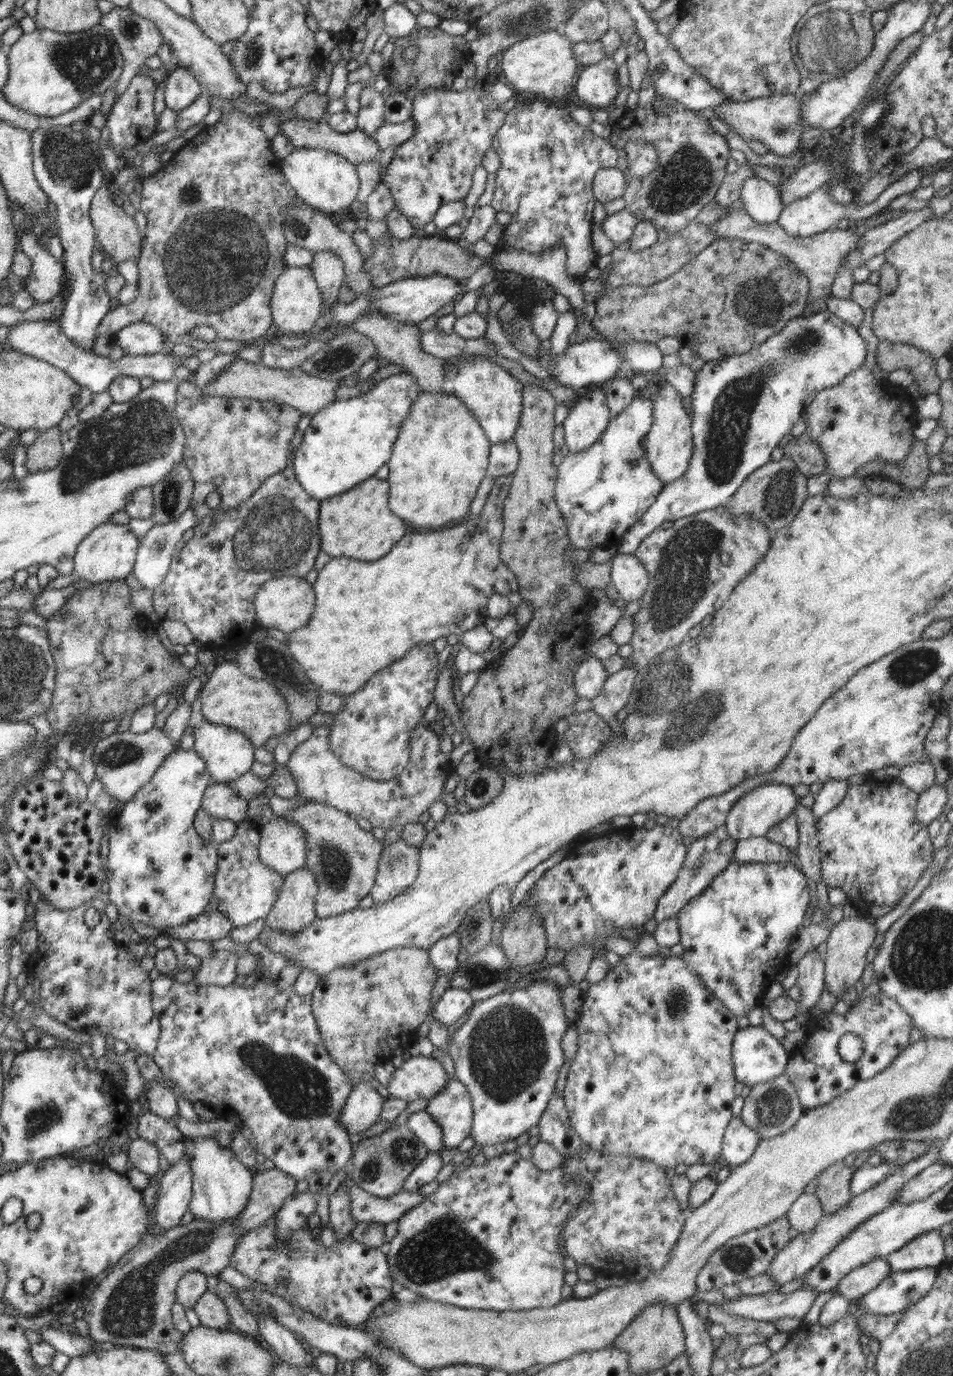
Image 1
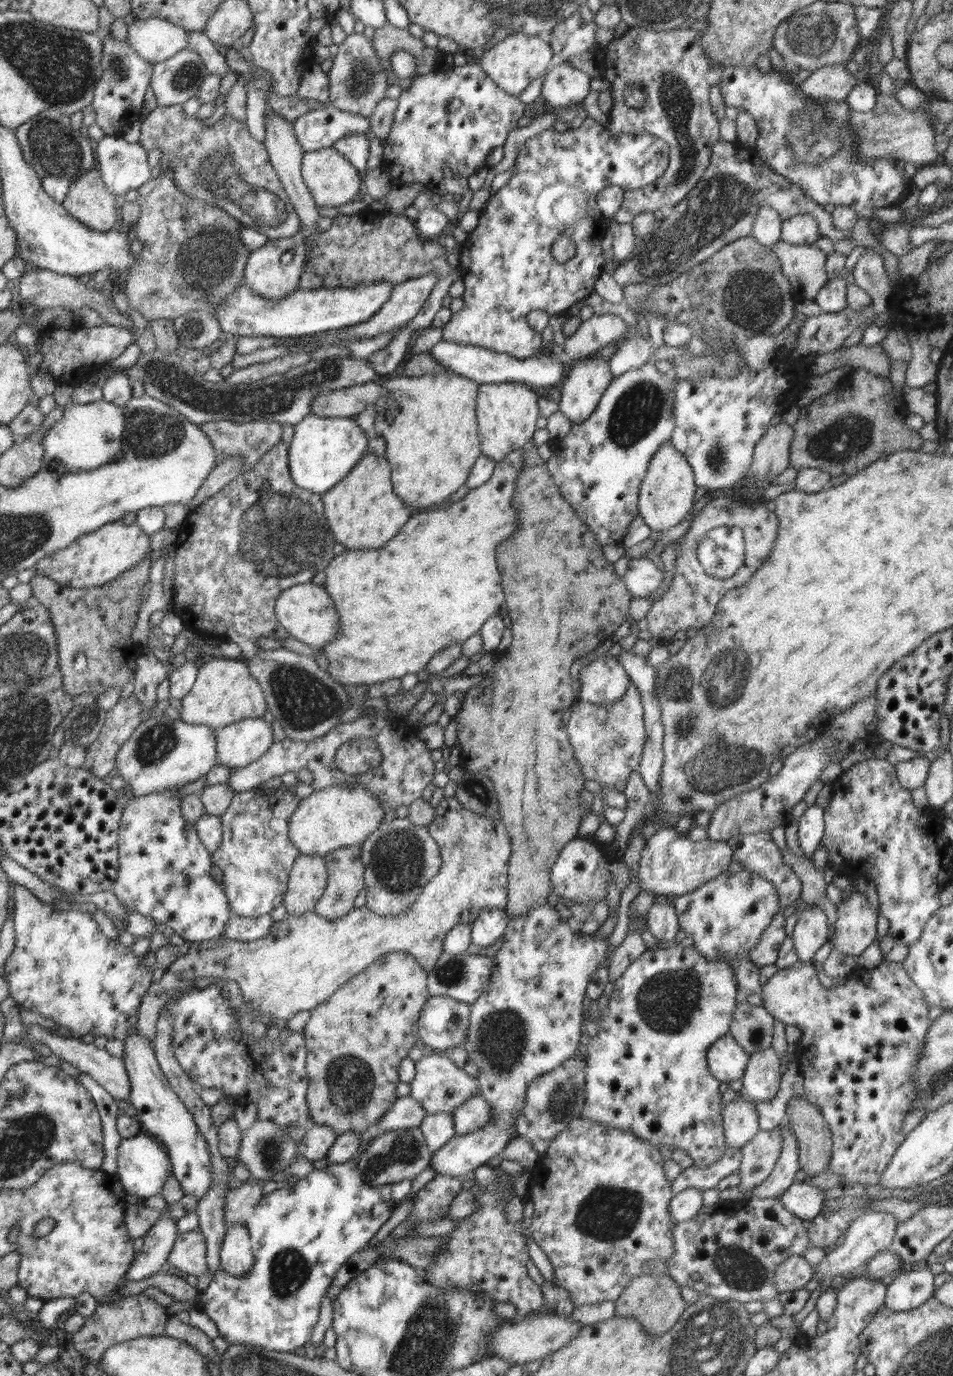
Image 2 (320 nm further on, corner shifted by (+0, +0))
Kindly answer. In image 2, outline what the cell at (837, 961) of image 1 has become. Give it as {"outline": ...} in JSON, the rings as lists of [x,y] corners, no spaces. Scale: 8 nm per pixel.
{"outline":[[[861,890],[837,904],[833,945],[848,956],[858,957],[876,940],[879,912],[870,905]]]}

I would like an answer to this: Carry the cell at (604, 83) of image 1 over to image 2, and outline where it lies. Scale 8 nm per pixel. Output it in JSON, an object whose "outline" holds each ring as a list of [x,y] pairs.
{"outline":[[[567,61],[552,66],[542,84],[542,98],[552,107],[570,108],[581,104],[591,92],[592,79]]]}

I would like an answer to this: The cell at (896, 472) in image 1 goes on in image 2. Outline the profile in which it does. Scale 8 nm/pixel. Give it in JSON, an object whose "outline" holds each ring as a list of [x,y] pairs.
{"outline":[[[863,368],[854,369],[840,380],[838,386],[826,390],[822,397],[799,410],[797,422],[793,425],[794,438],[789,448],[789,464],[797,471],[813,468],[834,477],[841,474],[852,476],[875,460],[896,451],[919,451],[924,440],[919,431],[910,429],[904,422],[907,414],[905,400],[902,395],[896,396],[894,384],[889,378],[875,375]]]}

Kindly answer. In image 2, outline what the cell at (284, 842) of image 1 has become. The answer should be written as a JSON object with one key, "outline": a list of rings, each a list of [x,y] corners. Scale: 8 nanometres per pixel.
{"outline":[[[337,784],[313,792],[299,801],[296,812],[290,817],[288,838],[303,855],[320,855],[346,846],[361,844],[380,828],[384,818],[383,806],[359,784]]]}

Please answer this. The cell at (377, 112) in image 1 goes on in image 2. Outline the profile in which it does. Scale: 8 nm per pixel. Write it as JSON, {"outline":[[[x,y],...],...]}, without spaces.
{"outline":[[[352,33],[339,46],[338,54],[334,56],[332,68],[327,73],[330,79],[329,103],[336,109],[368,119],[376,106],[385,98],[389,82],[386,72],[380,64],[380,58],[374,50],[373,42],[363,34]]]}

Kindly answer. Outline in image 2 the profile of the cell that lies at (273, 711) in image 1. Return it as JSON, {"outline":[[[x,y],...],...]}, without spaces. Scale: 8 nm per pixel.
{"outline":[[[216,658],[198,669],[191,691],[181,700],[180,716],[184,722],[206,725],[211,730],[242,719],[260,719],[267,710],[263,690],[251,675],[247,664],[240,660]]]}

